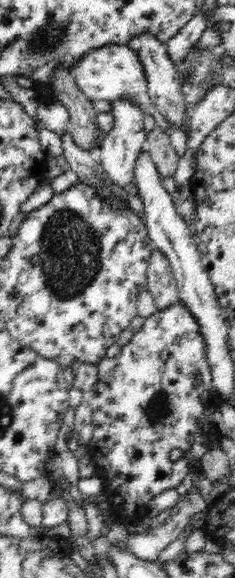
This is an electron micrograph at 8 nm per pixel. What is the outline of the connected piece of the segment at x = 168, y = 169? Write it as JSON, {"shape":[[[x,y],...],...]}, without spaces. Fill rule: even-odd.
{"shape":[[[159,124],[150,131],[142,145],[143,151],[151,156],[151,160],[162,179],[174,177],[178,168],[179,155],[169,140],[169,135],[163,132],[163,125]]]}

